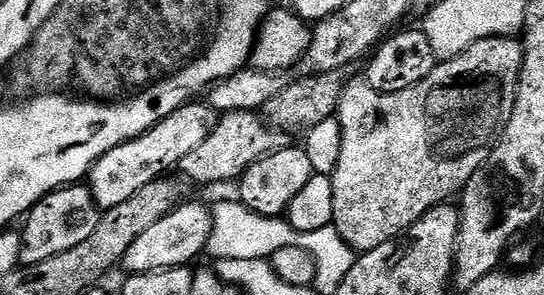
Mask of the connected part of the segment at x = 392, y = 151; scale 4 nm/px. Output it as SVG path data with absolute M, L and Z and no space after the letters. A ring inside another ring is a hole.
M505 36L503 38L483 38L466 52L458 56L441 61L414 88L406 88L402 92L393 94L379 94L374 88L370 88L367 81L356 80L349 81L344 87L340 96L338 107L338 119L341 124L341 154L338 156L337 166L330 175L332 187L334 188L334 216L332 225L336 227L337 232L346 240L346 244L357 252L373 250L382 244L393 241L400 237L404 231L410 229L426 212L430 212L435 206L443 206L449 200L455 199L464 189L464 185L472 179L474 172L485 169L486 163L491 159L492 151L500 137L508 126L510 116L514 112L516 103L516 86L520 82L520 69L524 63L524 45L521 39L516 36Z

